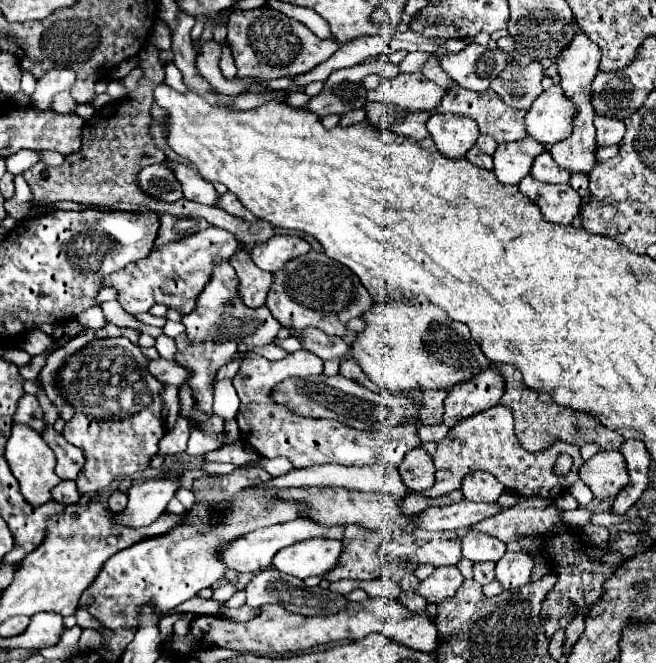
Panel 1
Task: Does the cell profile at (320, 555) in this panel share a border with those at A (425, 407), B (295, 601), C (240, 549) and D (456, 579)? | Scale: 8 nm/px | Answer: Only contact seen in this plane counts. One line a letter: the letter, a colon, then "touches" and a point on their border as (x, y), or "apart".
A: apart
B: touches (287, 573)
C: touches (303, 542)
D: apart

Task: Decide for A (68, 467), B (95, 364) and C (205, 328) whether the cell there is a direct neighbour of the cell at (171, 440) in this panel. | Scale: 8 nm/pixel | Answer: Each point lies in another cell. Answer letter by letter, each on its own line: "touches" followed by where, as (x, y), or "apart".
A: apart
B: touches (158, 442)
C: apart

